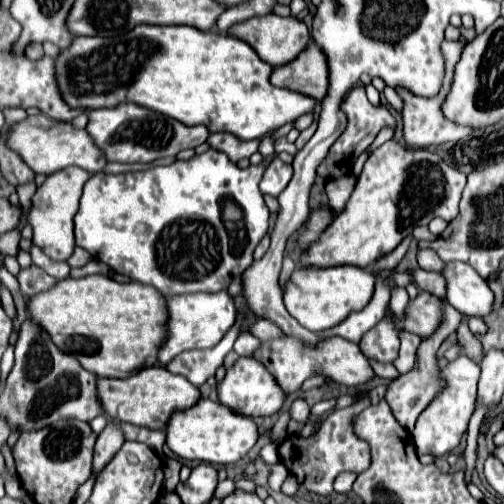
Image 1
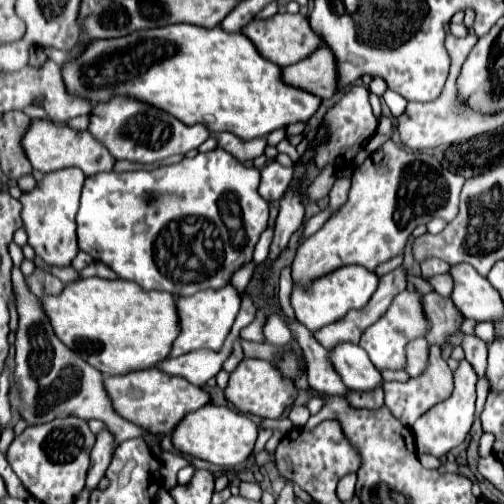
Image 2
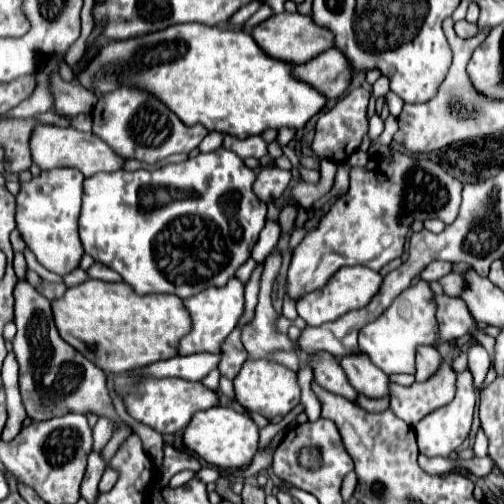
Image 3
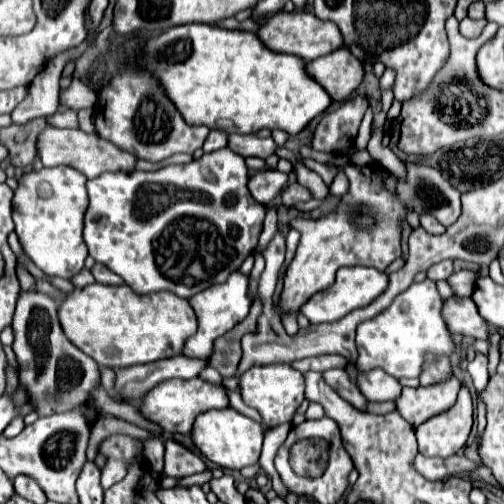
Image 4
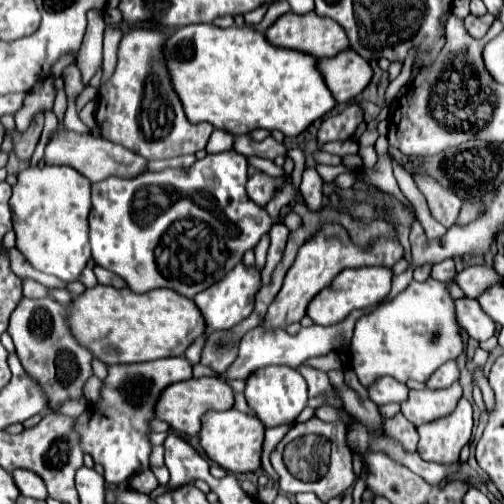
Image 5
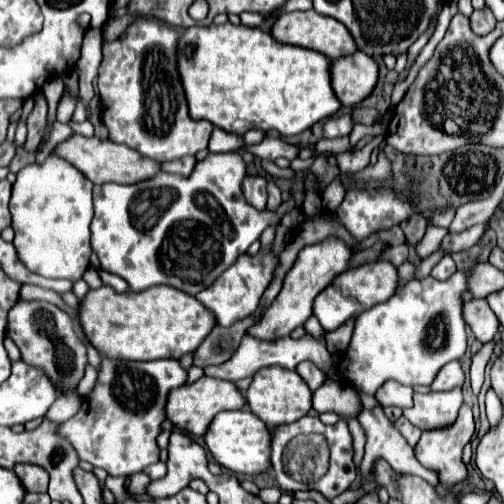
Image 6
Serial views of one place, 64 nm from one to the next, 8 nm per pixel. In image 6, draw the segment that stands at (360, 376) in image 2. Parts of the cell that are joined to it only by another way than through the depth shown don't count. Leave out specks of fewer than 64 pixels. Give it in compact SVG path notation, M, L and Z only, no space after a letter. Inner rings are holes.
M388 380L388 384L382 384L374 396L380 406L400 406L410 408L412 406L412 388L404 384L396 384L396 380Z

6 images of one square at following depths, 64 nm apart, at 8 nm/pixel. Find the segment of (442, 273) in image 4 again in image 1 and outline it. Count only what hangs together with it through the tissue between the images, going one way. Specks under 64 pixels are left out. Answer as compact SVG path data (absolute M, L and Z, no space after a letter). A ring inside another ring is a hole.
M418 250L416 258L418 258L418 266L424 270L440 272L444 268L444 262L440 260L440 256L436 256L434 250Z

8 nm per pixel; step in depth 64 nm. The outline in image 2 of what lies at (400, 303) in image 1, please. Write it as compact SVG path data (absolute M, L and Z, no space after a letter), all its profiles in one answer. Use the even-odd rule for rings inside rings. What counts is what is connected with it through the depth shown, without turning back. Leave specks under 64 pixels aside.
M404 290L392 300L386 314L376 324L372 324L368 330L364 330L360 346L368 352L368 358L378 370L384 370L384 368L402 370L406 362L406 354L404 354L406 344L414 338L424 336L426 330L428 330L428 320L424 318L424 312L422 312L422 296L418 292Z

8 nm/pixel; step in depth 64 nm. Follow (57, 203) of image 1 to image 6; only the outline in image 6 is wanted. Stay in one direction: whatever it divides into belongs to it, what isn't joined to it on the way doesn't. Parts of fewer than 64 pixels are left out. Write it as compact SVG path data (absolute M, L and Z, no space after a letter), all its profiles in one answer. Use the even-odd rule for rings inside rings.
M48 156L44 164L30 164L18 172L18 178L12 186L12 228L16 232L14 246L18 258L26 264L28 270L46 278L66 278L80 280L90 266L90 220L92 220L92 182L80 174L72 164L56 156Z

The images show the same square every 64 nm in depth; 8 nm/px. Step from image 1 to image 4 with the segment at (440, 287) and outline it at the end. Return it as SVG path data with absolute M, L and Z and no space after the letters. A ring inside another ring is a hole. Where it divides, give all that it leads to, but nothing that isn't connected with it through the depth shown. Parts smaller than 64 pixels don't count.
M460 270L460 272L454 272L446 282L450 284L454 296L472 296L474 292L474 284L476 284L476 278L480 278L478 272L468 272L468 270Z

